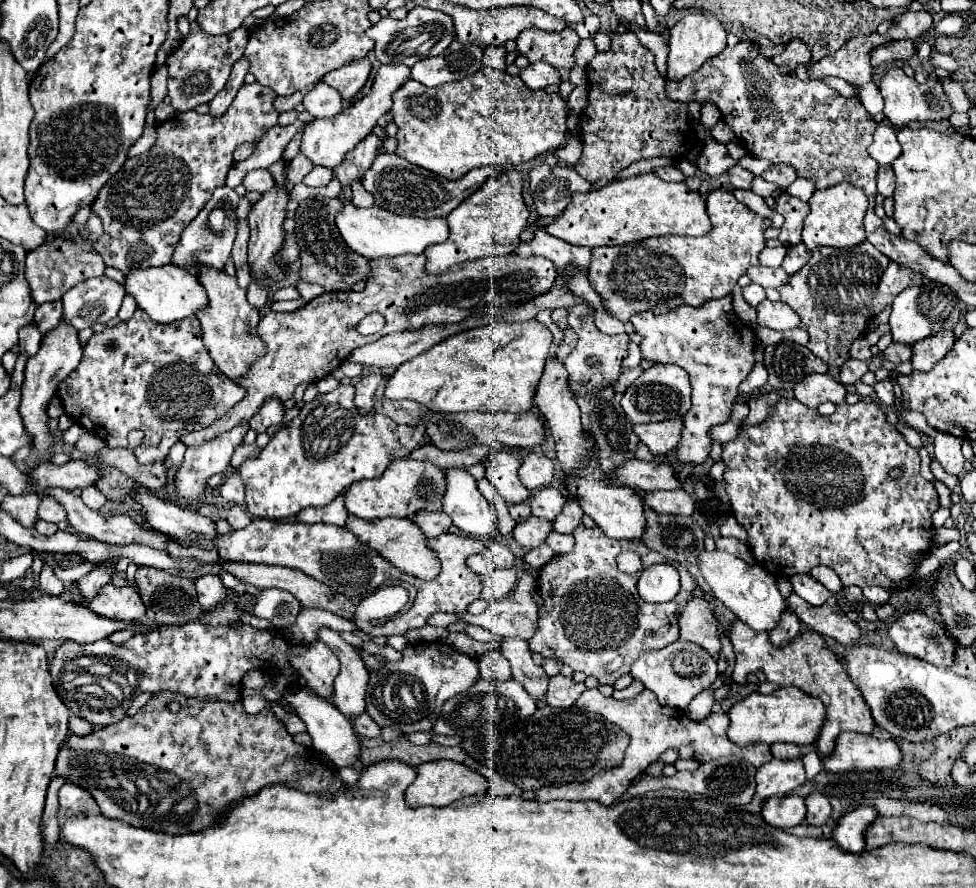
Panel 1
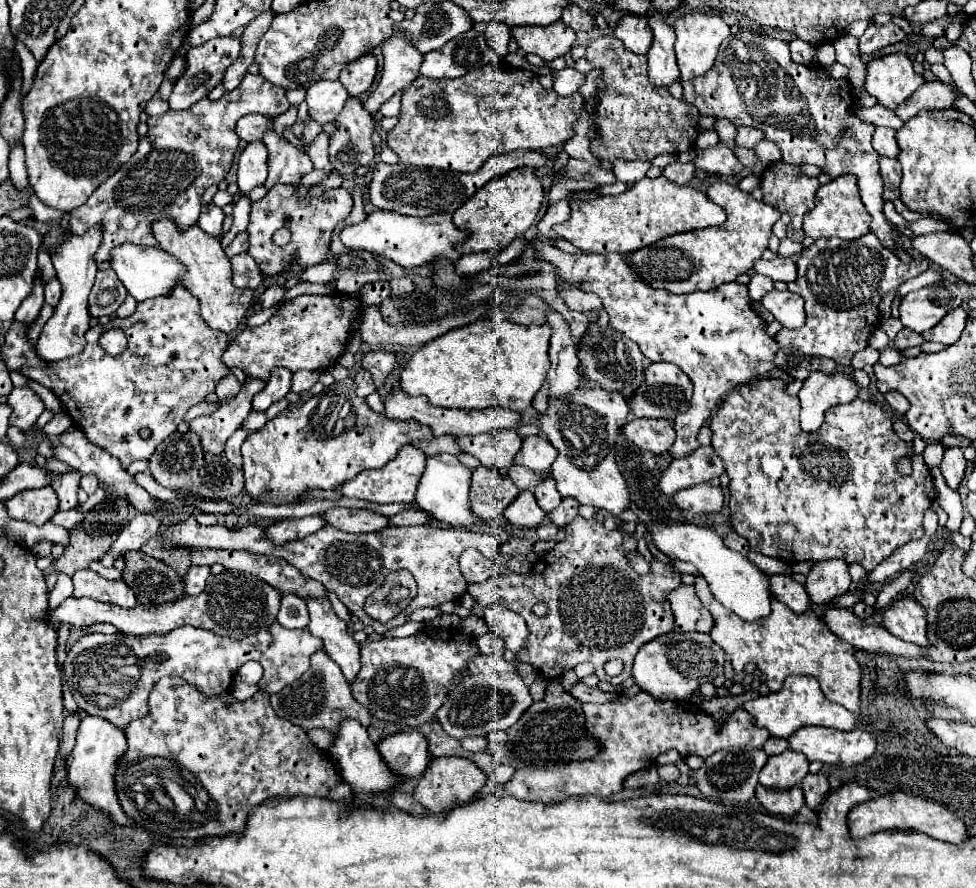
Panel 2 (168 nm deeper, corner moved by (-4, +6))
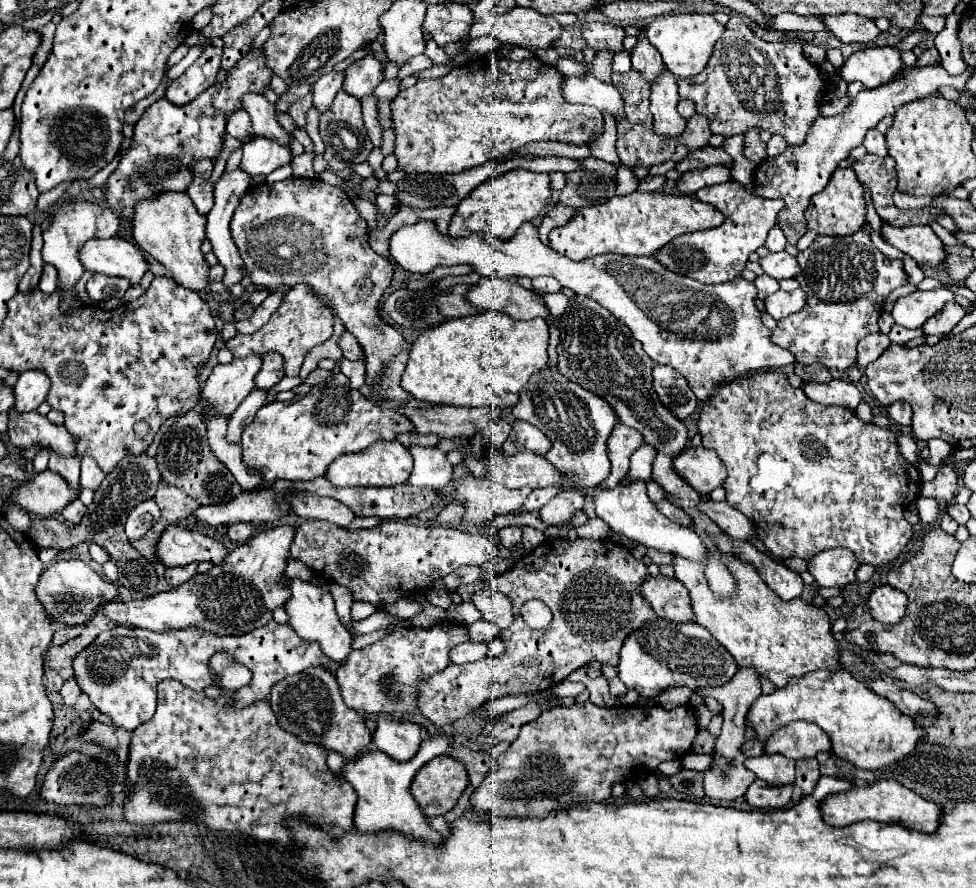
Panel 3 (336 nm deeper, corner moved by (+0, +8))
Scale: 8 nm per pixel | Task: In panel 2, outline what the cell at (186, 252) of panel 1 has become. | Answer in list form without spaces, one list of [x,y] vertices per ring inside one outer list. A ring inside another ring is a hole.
[[[211,204],[211,206],[205,206],[201,210],[201,216],[199,216],[197,224],[209,236],[221,238],[221,234],[223,234],[223,218],[225,218],[225,212],[221,208],[217,208],[217,206]]]

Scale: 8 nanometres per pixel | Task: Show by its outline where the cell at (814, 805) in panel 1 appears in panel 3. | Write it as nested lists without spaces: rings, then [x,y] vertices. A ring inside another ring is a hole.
[[[805,758],[797,762],[797,780],[795,784],[803,790],[803,794],[811,792],[815,788],[815,782],[821,778],[819,764],[815,758]]]

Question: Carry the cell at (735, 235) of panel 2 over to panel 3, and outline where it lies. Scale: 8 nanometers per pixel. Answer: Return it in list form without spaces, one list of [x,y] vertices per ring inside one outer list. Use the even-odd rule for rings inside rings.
[[[731,180],[727,184],[715,184],[711,188],[701,188],[695,194],[695,198],[699,198],[701,202],[707,202],[707,204],[715,206],[719,212],[723,212],[725,222],[717,228],[683,234],[683,236],[671,240],[671,244],[667,244],[667,248],[663,248],[659,254],[655,254],[655,258],[669,270],[673,270],[677,274],[685,274],[689,278],[695,278],[703,284],[729,282],[743,272],[749,254],[765,244],[769,230],[775,226],[777,212],[783,208],[783,200],[769,200],[769,198],[757,196],[757,194],[745,190],[745,186],[741,186],[735,180]]]

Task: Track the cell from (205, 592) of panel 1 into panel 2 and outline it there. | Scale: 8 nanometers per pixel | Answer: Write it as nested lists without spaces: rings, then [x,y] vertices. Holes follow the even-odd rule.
[[[193,566],[187,576],[185,576],[185,582],[187,582],[187,594],[189,596],[197,596],[203,592],[205,588],[205,582],[209,578],[211,570],[207,566]]]

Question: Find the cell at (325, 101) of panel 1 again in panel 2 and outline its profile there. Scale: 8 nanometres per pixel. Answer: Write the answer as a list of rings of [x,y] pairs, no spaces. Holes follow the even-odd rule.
[[[319,80],[307,90],[305,102],[309,104],[309,116],[315,122],[325,124],[339,116],[347,98],[349,98],[349,94],[339,80],[337,82]]]

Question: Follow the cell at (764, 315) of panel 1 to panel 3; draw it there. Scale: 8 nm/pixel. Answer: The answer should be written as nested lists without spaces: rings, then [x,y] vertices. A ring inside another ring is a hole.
[[[797,288],[793,292],[777,290],[775,294],[765,298],[765,308],[775,320],[781,320],[783,316],[799,312],[805,306],[805,302],[807,302],[807,294],[801,288]]]

